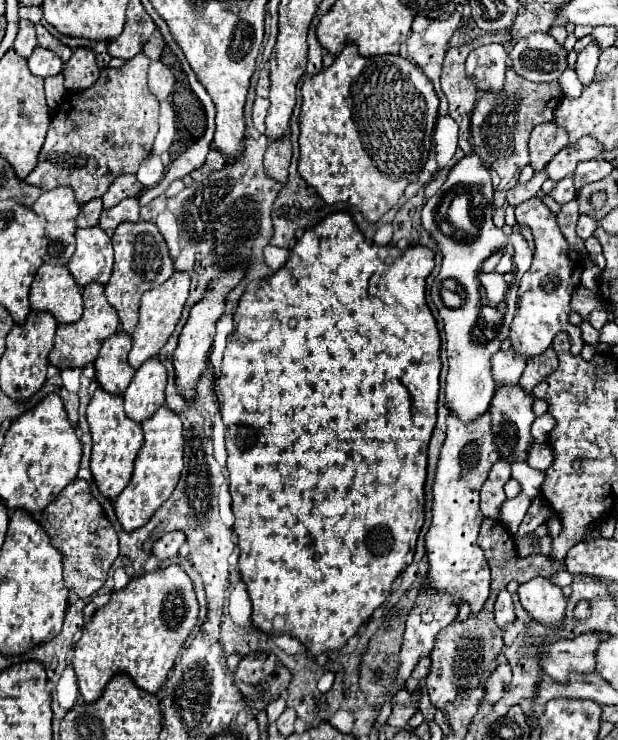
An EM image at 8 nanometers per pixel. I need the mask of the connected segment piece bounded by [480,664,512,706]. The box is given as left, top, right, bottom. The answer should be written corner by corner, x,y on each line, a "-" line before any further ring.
498,664
496,672
492,672
486,680
486,696
482,698
482,704
496,704
504,692
508,690
510,686
510,680
512,680
512,672
510,672
510,666
508,664

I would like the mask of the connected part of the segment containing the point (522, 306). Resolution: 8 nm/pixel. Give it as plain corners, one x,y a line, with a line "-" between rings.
530,198
522,204
518,204
516,222
526,224
532,230
534,262
520,280
518,308
516,308
512,326
510,326
512,348
524,360
534,358
534,356
546,352
546,348
550,348
554,336
564,330
570,334
570,352
580,354
584,348
584,340
582,340
580,328
576,328
568,322
568,312
570,312
570,296
574,292
574,286
580,284
580,274
582,274
582,260
576,260
576,258
582,258
582,256
578,256
578,252
572,254
572,248
568,246
564,234
558,228
556,216
550,212
550,208
540,198

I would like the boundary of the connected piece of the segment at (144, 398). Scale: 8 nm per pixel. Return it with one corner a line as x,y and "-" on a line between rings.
158,358
146,360
134,374
130,386
124,392
124,410
136,420
144,422
160,406
164,406
166,368

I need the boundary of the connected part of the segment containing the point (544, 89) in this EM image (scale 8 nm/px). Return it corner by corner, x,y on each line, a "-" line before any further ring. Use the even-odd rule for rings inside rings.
508,68
502,94
500,96
482,96
476,102
476,106
474,106
472,114
470,114
470,134
472,134
472,142
474,142
474,154
478,154
480,160
490,162
492,168
500,176
500,184
494,190
494,208
502,208
506,204
506,192
510,188
514,188
514,184
518,184
520,172
528,166
528,138
530,138
530,132
538,124
552,122
554,108
560,104
560,100
562,100
562,92
560,92
558,82
536,84
536,82
530,82
530,80
518,76
512,68

